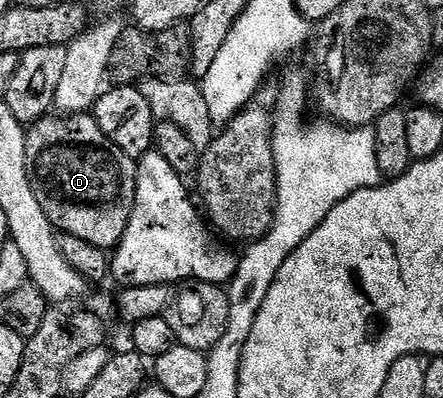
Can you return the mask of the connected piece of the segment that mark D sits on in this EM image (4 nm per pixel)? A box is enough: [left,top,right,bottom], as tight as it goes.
[25,113,136,252]

